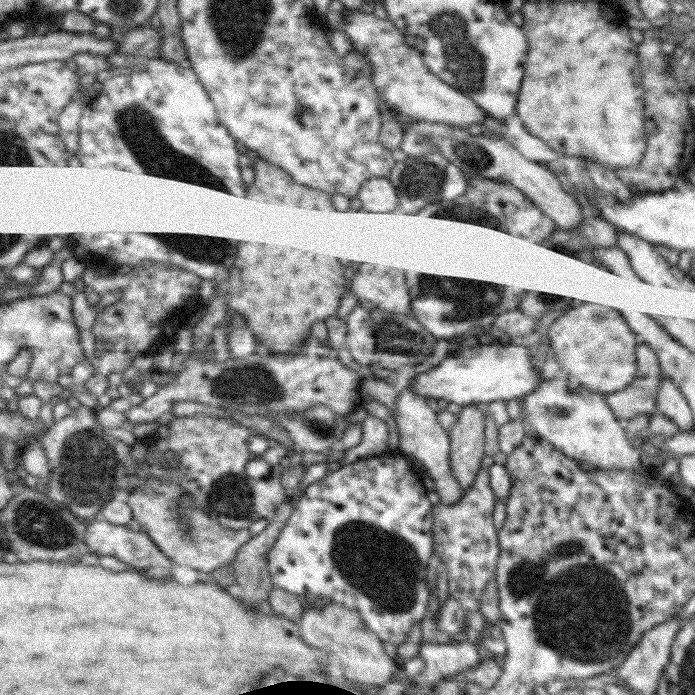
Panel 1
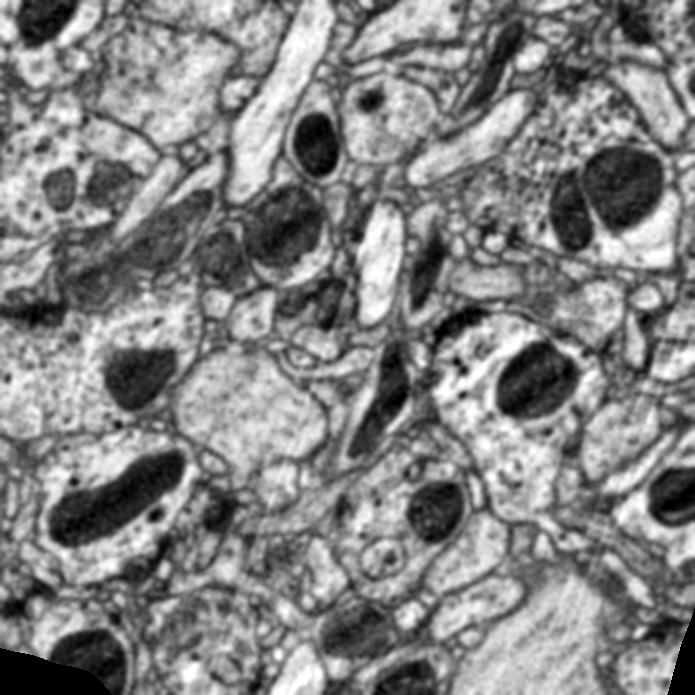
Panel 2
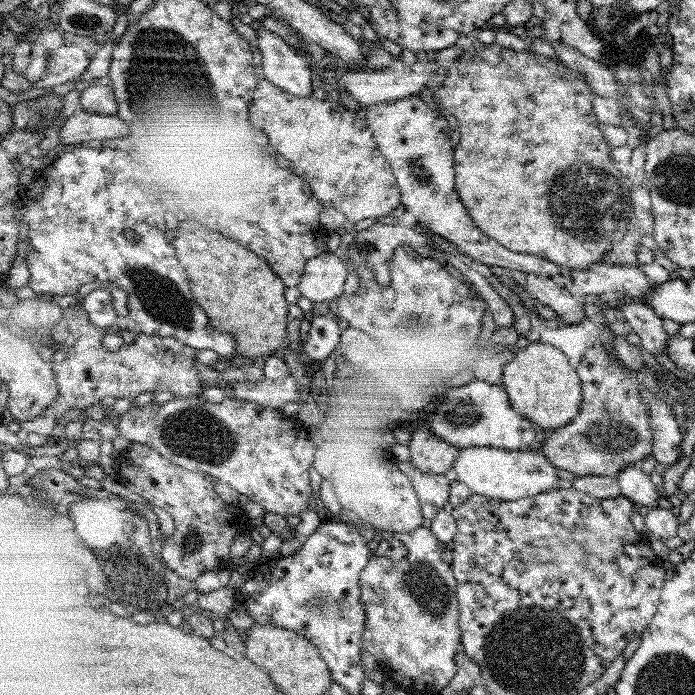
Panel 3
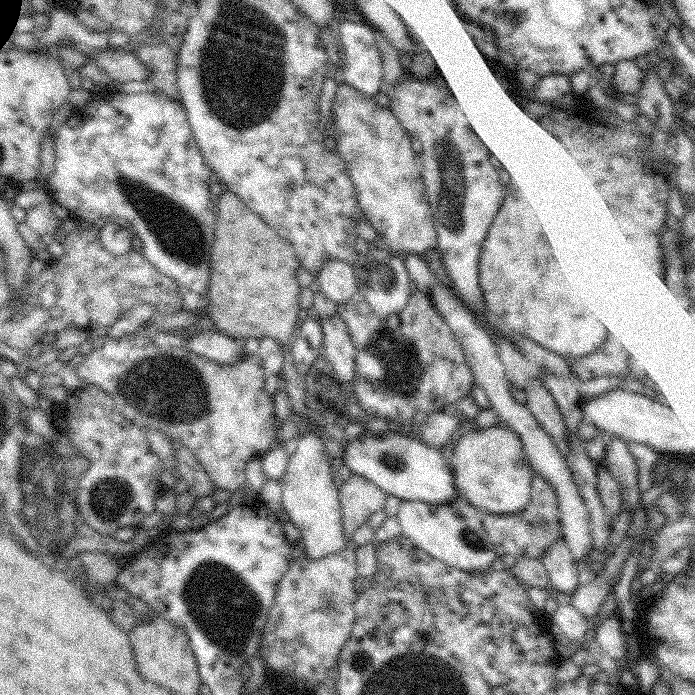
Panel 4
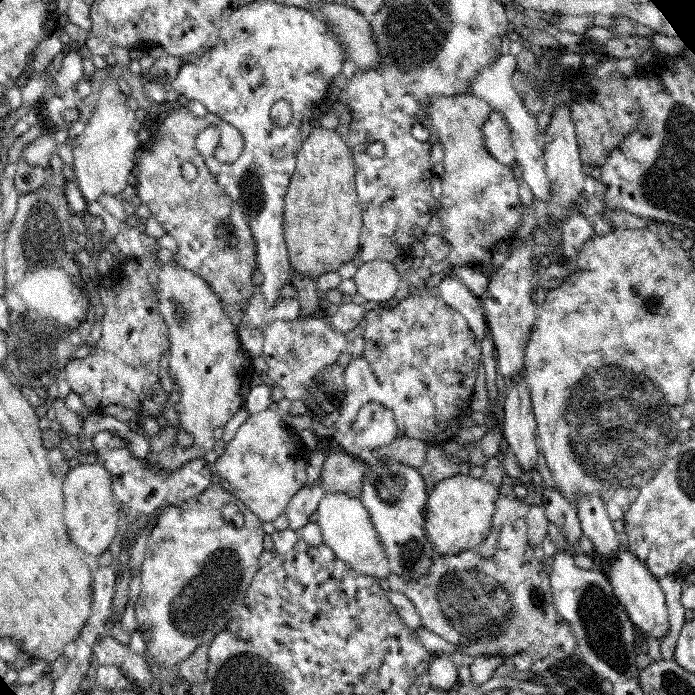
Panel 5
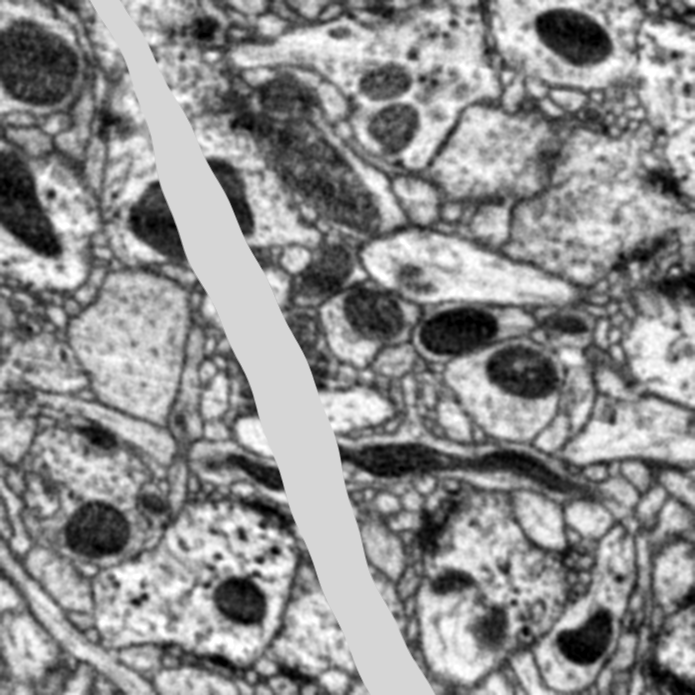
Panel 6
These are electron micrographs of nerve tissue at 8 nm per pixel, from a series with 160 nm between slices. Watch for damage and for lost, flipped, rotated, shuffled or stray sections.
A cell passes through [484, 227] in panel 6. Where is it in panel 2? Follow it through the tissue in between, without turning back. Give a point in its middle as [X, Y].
[235, 93]

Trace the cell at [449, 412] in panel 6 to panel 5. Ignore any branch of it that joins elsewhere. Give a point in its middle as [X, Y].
[344, 523]

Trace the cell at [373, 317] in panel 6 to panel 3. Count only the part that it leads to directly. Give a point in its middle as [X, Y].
[425, 319]

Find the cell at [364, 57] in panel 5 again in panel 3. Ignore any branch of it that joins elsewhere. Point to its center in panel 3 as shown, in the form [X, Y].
[81, 127]

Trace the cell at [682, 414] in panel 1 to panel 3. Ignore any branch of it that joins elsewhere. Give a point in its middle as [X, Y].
[635, 485]

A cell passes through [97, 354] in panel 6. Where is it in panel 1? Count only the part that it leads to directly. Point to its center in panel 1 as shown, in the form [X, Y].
[287, 277]

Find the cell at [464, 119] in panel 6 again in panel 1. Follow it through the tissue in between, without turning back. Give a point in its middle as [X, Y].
[582, 88]

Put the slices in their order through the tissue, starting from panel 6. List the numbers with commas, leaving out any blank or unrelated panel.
6, 2, 1, 4, 3, 5

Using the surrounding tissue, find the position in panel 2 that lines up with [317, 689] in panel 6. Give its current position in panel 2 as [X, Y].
[633, 318]

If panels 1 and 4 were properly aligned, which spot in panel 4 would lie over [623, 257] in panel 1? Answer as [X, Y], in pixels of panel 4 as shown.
[533, 422]

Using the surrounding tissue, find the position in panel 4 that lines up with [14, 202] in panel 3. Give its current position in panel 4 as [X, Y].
[56, 119]

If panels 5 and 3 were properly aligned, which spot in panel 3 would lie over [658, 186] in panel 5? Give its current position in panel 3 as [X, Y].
[442, 10]

